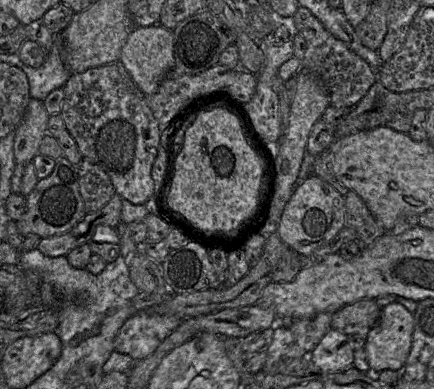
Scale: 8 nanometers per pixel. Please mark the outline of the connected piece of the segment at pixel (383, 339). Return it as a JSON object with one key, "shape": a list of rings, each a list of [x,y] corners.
{"shape":[[[393,302],[382,307],[378,322],[365,339],[369,370],[401,372],[410,352],[413,329],[413,314],[403,305]]]}

